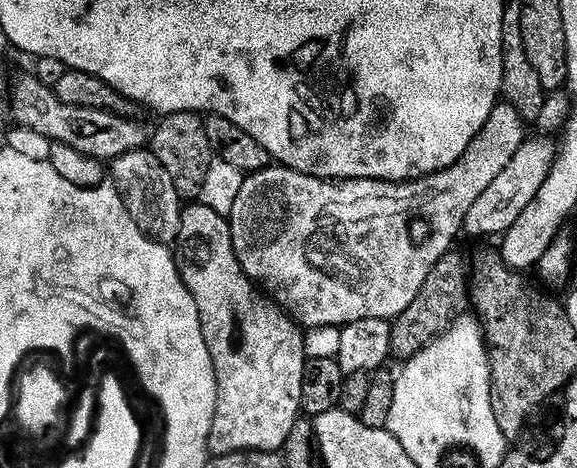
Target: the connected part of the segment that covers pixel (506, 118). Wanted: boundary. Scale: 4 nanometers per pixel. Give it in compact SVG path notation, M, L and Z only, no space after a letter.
M498 102L491 110L491 118L487 118L483 130L471 142L471 146L467 146L467 150L463 154L463 158L459 158L459 162L455 162L450 168L444 168L442 172L436 172L418 180L408 180L402 184L383 182L382 180L342 180L340 182L320 180L314 176L299 174L295 170L280 166L270 166L261 172L246 175L243 190L239 190L239 198L235 198L235 206L227 218L235 254L250 280L262 289L268 290L275 303L285 309L298 324L306 329L322 328L323 326L341 328L351 322L359 322L367 318L379 318L392 322L403 314L403 310L407 310L407 306L411 306L411 302L415 302L415 298L419 294L419 290L423 290L423 282L427 282L427 274L431 274L435 262L439 262L439 258L454 251L456 244L453 243L456 242L457 235L459 237L462 235L467 210L471 210L471 206L475 206L475 201L482 196L483 190L487 190L487 186L491 186L491 182L495 182L495 178L499 178L499 174L503 174L503 170L507 170L511 158L515 158L515 154L519 154L519 150L525 145L527 139L525 128L527 128L527 122L519 114L519 110L515 110L515 106Z

